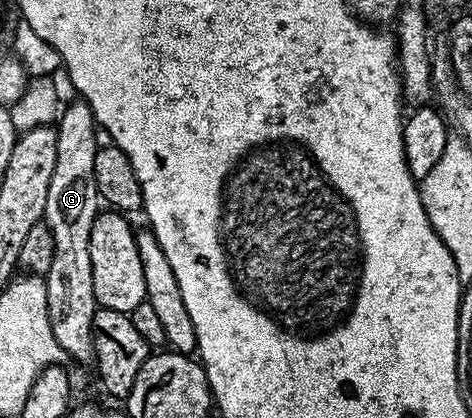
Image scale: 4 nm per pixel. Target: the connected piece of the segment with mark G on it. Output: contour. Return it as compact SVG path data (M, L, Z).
M74 100L65 110L66 107L56 118L56 168L52 172L52 184L48 184L48 204L44 215L46 227L52 232L54 241L54 255L44 281L54 339L71 359L90 364L94 360L92 320L96 309L90 237L92 224L100 213L96 188L96 152L100 139L94 113L86 102Z

